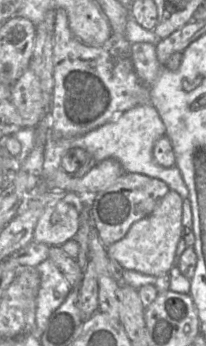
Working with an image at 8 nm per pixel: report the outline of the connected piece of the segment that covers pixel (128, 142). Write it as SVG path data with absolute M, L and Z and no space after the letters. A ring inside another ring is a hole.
M140 104L81 136L49 136L48 129L43 161L45 176L60 169L62 156L69 149L78 147L85 150L88 155L91 155L97 163L107 158L114 158L121 164L124 172L143 174L162 180L168 185L170 190L177 192L182 199L188 199L189 191L178 167L176 165L170 168L162 167L153 158L153 146L165 134L165 125L152 104Z

